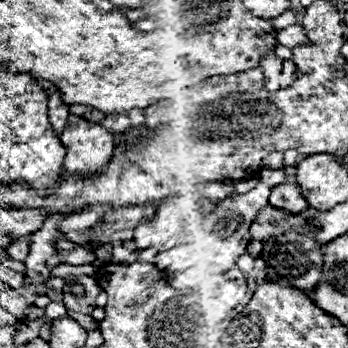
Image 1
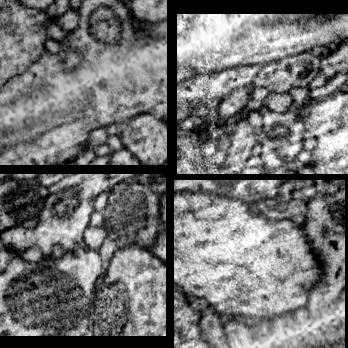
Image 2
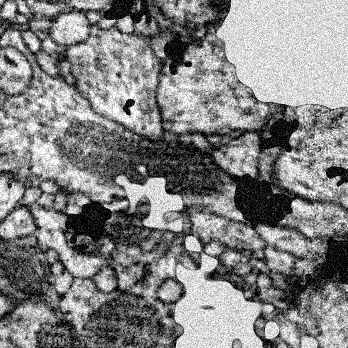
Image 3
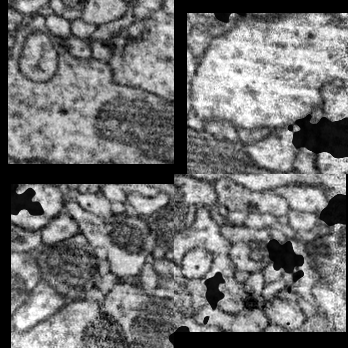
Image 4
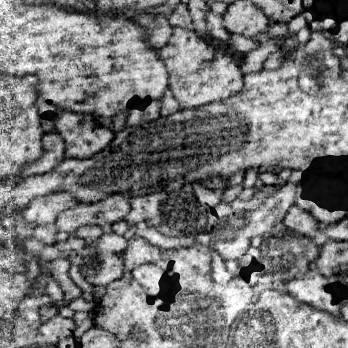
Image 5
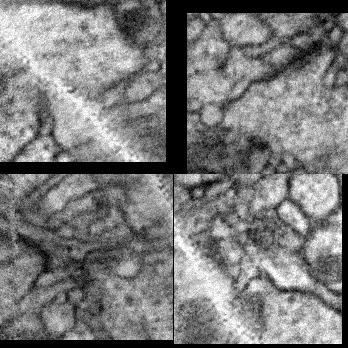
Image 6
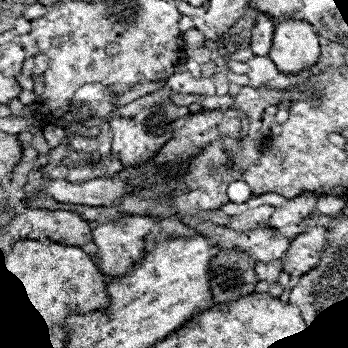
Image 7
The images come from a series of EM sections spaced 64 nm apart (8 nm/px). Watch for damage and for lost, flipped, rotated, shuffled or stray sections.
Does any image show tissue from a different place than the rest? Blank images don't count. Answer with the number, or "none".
none

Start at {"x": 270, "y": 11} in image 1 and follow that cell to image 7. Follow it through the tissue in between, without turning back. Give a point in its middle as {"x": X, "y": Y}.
{"x": 301, "y": 254}

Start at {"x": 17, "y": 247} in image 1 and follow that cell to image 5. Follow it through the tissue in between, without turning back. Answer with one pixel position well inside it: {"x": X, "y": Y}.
{"x": 43, "y": 234}

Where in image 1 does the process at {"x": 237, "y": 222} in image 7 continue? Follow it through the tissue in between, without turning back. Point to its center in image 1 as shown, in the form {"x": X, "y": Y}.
{"x": 219, "y": 36}

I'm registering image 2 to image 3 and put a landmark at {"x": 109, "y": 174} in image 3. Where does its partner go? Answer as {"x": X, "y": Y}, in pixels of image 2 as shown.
{"x": 35, "y": 135}

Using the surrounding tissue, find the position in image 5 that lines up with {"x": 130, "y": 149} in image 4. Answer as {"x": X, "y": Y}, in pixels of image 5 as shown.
{"x": 224, "y": 159}

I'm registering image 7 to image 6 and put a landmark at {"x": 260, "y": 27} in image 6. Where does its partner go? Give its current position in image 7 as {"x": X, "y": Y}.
{"x": 326, "y": 242}

